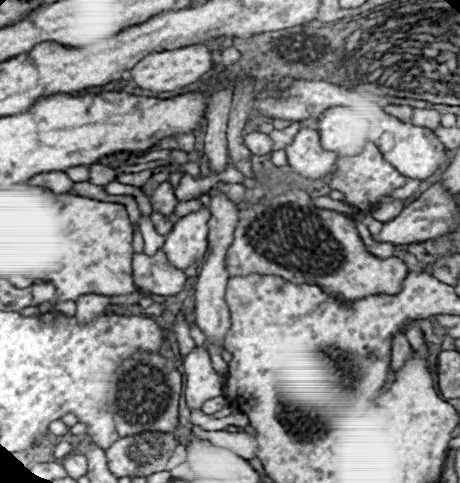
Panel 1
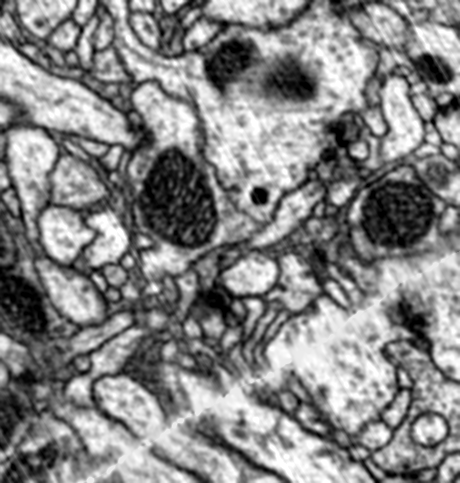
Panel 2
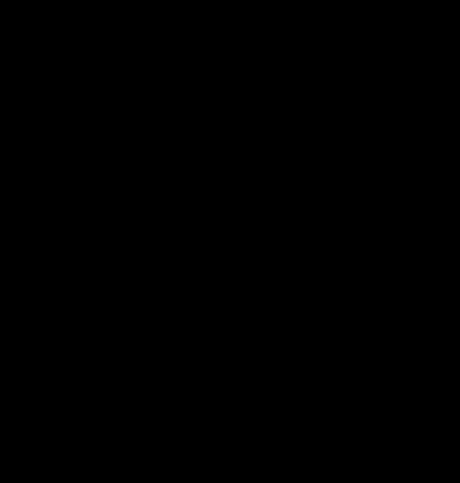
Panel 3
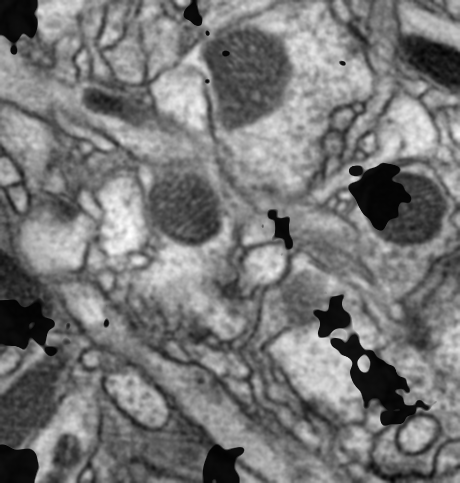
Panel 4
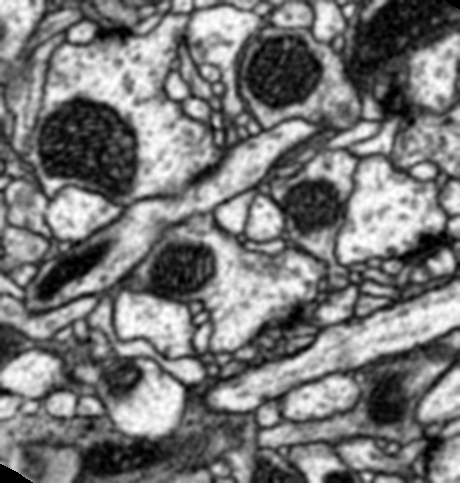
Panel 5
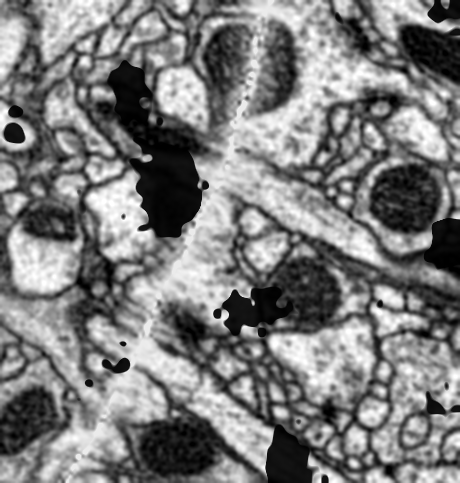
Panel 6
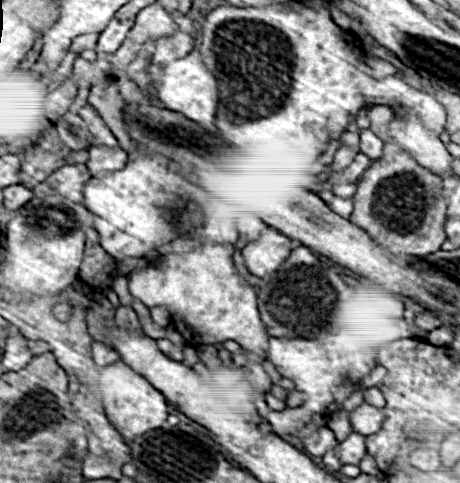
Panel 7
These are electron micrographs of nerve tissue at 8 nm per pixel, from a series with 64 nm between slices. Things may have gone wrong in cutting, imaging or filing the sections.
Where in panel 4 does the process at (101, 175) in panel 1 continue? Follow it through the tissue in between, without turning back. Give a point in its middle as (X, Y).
(278, 392)

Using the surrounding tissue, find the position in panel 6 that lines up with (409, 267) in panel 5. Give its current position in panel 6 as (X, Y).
(295, 405)

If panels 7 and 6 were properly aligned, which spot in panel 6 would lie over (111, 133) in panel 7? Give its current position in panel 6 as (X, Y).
(109, 139)

